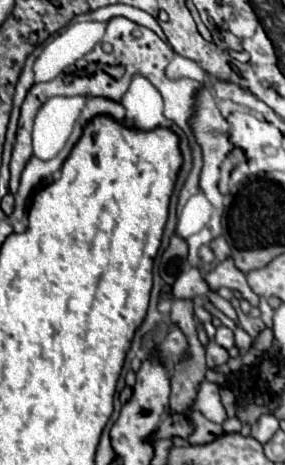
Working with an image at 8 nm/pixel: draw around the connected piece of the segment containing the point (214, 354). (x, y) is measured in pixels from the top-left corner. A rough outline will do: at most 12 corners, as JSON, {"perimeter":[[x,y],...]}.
{"perimeter":[[215,342],[207,346],[207,366],[213,368],[229,360]]}

